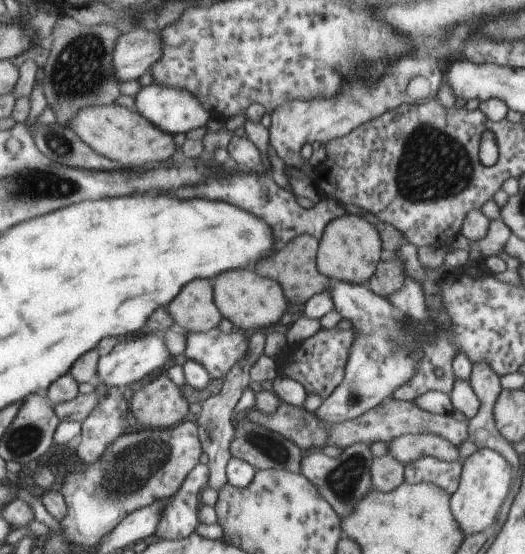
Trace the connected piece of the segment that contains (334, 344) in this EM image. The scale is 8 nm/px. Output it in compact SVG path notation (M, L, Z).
M333 328L319 331L305 341L291 347L292 362L285 366L285 373L289 378L300 382L307 394L315 392L323 401L339 386L343 380L346 360L350 355L350 346L354 343L356 333L351 329L338 330Z

